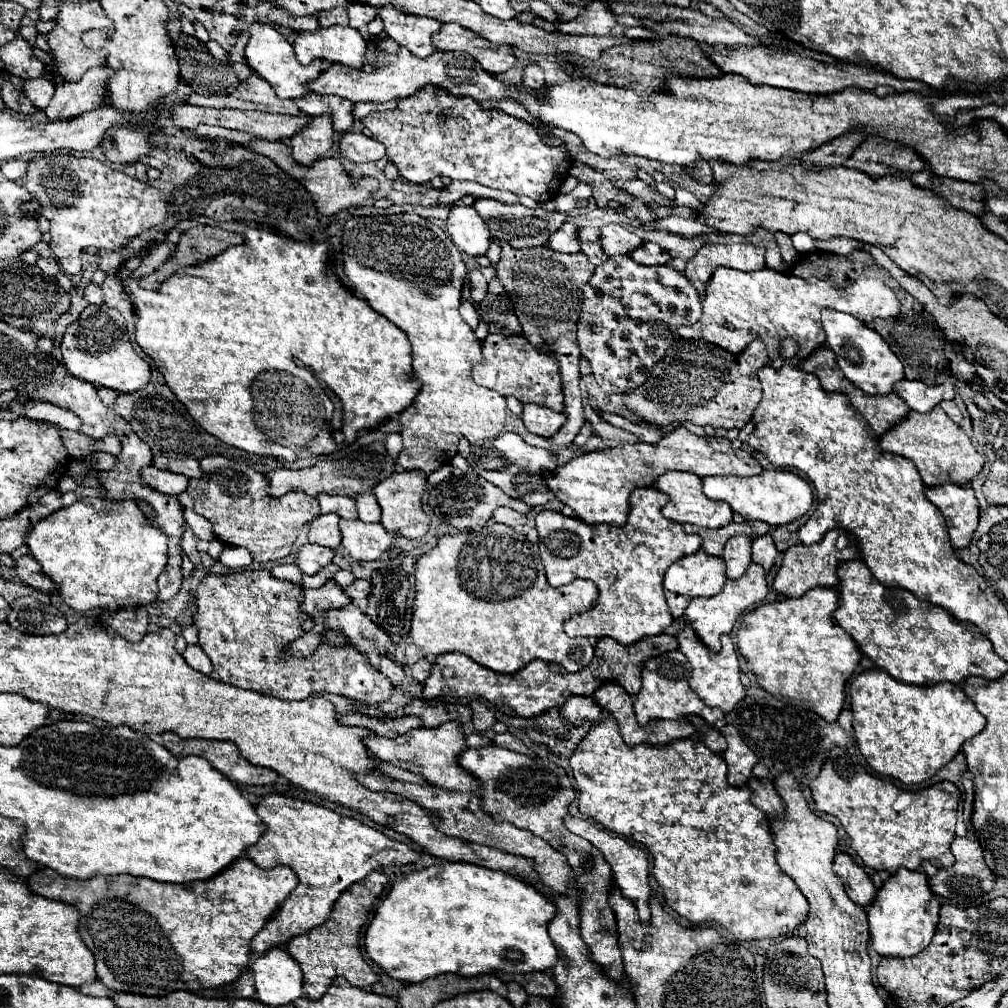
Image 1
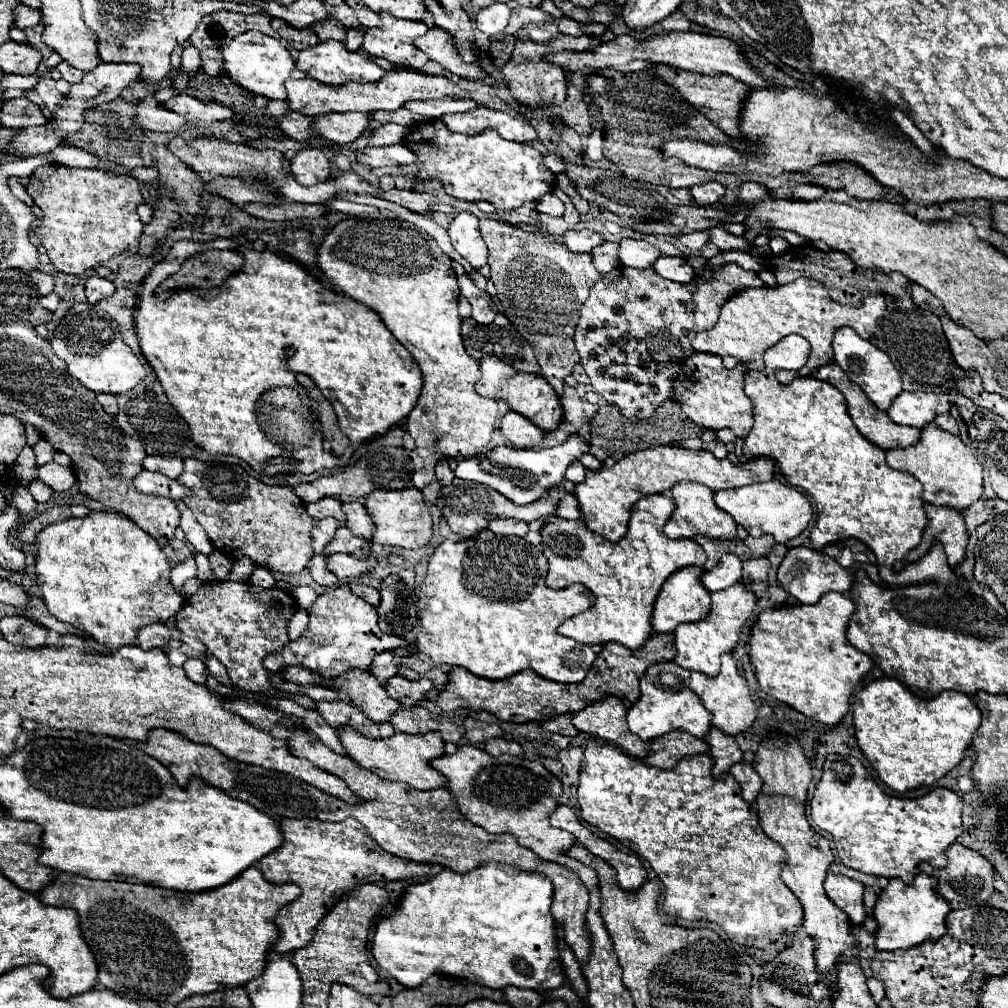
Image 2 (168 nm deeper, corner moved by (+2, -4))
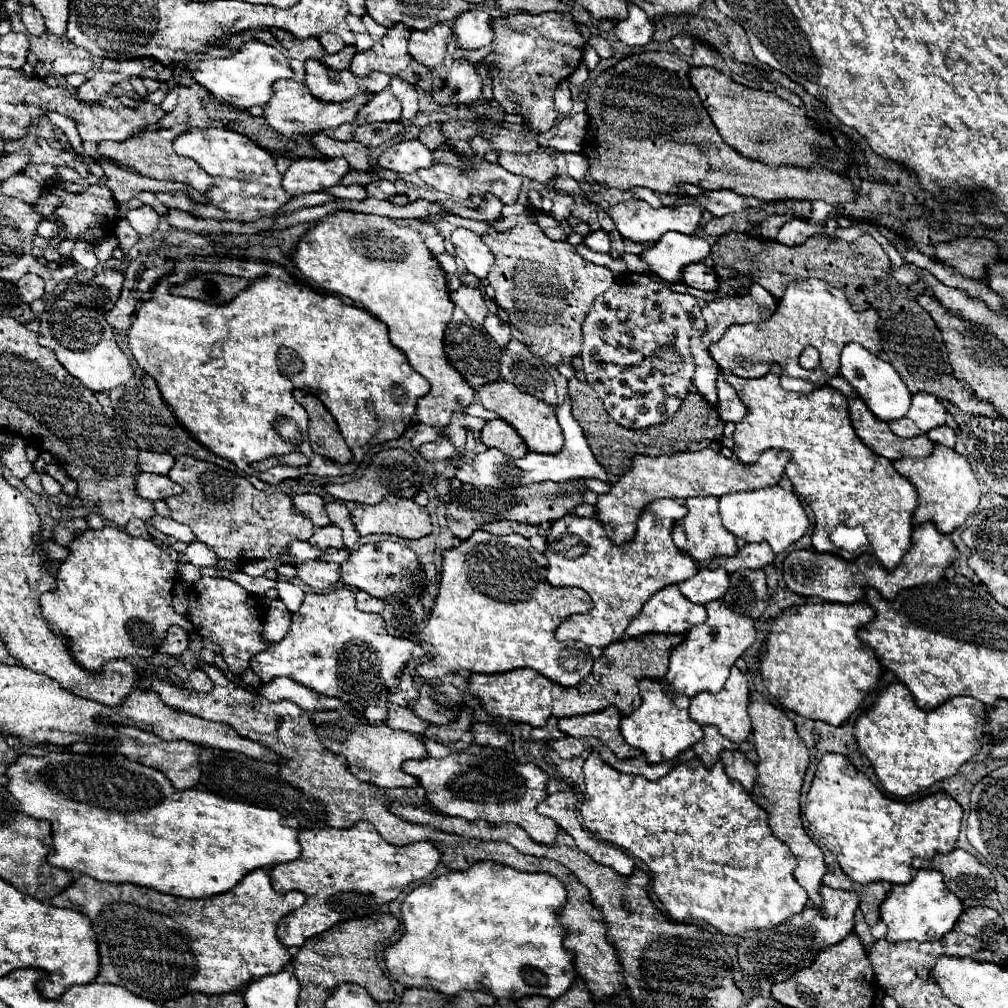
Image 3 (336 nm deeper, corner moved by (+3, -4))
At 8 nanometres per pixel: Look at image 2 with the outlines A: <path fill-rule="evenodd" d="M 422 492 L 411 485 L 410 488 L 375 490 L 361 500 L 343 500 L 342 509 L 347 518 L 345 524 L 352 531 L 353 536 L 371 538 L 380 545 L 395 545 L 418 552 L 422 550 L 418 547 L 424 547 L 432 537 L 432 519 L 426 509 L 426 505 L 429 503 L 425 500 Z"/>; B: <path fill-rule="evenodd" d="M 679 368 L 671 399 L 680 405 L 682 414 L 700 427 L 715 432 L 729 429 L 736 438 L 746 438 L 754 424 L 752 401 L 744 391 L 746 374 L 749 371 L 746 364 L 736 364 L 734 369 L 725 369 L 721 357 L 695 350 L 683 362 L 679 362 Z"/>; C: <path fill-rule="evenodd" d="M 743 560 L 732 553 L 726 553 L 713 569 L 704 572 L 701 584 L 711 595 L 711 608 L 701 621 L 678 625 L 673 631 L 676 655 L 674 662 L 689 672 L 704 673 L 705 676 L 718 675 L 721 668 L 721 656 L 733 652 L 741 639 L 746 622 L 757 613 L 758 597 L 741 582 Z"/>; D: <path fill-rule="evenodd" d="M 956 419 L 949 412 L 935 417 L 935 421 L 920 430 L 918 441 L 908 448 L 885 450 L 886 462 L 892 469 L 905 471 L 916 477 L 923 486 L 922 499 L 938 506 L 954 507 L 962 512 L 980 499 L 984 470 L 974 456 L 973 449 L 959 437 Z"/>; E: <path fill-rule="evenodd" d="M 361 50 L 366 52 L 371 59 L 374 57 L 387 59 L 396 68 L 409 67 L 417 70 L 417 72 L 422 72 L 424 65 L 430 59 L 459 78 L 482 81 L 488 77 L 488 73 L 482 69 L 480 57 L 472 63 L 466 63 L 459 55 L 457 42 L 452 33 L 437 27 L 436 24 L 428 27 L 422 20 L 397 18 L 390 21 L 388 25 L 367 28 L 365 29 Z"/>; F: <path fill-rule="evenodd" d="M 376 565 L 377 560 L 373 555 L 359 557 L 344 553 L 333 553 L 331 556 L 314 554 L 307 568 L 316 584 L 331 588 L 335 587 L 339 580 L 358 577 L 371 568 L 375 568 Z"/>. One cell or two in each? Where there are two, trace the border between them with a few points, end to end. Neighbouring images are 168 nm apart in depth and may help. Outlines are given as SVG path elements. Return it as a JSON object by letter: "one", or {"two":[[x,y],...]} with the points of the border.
{"A":{"two":[[364,499],[364,507],[375,525],[371,537]]},"B":"one","C":{"two":[[740,581],[738,580],[734,584],[712,593]]},"D":{"two":[[935,421],[946,431],[957,435]]},"E":{"two":[[430,27],[425,33],[414,40],[414,44],[429,58]]},"F":{"two":[[325,556],[324,562],[326,567],[339,579]]}}

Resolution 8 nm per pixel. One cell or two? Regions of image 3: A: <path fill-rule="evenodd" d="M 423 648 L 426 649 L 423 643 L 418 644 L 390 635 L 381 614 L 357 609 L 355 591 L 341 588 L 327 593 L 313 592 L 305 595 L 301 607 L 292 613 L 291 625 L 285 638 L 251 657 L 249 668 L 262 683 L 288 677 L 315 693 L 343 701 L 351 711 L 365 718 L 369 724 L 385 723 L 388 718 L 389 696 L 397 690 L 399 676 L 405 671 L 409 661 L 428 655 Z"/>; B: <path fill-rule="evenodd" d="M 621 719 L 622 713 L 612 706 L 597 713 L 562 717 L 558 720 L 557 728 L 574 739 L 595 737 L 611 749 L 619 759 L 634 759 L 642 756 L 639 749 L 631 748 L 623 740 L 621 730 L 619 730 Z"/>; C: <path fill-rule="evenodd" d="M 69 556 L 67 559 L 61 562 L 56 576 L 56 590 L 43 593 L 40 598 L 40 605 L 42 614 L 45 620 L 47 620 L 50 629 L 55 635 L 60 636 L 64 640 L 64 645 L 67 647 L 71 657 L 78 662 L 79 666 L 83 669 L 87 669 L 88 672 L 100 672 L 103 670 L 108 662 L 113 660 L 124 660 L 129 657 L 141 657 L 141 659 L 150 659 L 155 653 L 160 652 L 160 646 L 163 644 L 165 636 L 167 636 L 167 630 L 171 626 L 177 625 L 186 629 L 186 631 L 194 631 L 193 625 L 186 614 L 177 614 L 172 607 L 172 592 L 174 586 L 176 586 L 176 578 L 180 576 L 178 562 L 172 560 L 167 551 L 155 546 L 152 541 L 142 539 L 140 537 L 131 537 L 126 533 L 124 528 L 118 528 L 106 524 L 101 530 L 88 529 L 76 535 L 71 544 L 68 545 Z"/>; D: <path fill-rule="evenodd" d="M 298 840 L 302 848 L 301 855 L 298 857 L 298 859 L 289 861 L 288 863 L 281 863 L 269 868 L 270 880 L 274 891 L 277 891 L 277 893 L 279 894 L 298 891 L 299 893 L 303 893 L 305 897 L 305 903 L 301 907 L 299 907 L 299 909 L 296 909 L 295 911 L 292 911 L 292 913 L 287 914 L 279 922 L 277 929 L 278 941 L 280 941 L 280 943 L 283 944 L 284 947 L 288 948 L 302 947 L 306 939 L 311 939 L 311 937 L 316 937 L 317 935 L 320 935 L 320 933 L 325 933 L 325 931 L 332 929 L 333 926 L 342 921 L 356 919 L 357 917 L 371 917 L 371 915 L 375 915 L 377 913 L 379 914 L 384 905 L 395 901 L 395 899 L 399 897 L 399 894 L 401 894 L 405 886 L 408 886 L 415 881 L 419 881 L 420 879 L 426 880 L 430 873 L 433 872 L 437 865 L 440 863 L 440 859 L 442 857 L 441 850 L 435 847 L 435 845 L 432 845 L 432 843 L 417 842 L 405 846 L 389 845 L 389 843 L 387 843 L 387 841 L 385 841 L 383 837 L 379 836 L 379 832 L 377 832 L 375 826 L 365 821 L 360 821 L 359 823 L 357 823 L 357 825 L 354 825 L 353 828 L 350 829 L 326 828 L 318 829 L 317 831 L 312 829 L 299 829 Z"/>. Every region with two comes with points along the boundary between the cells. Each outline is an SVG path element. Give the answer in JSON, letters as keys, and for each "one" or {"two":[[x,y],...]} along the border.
{"A":"one","B":"one","C":"one","D":"one"}

